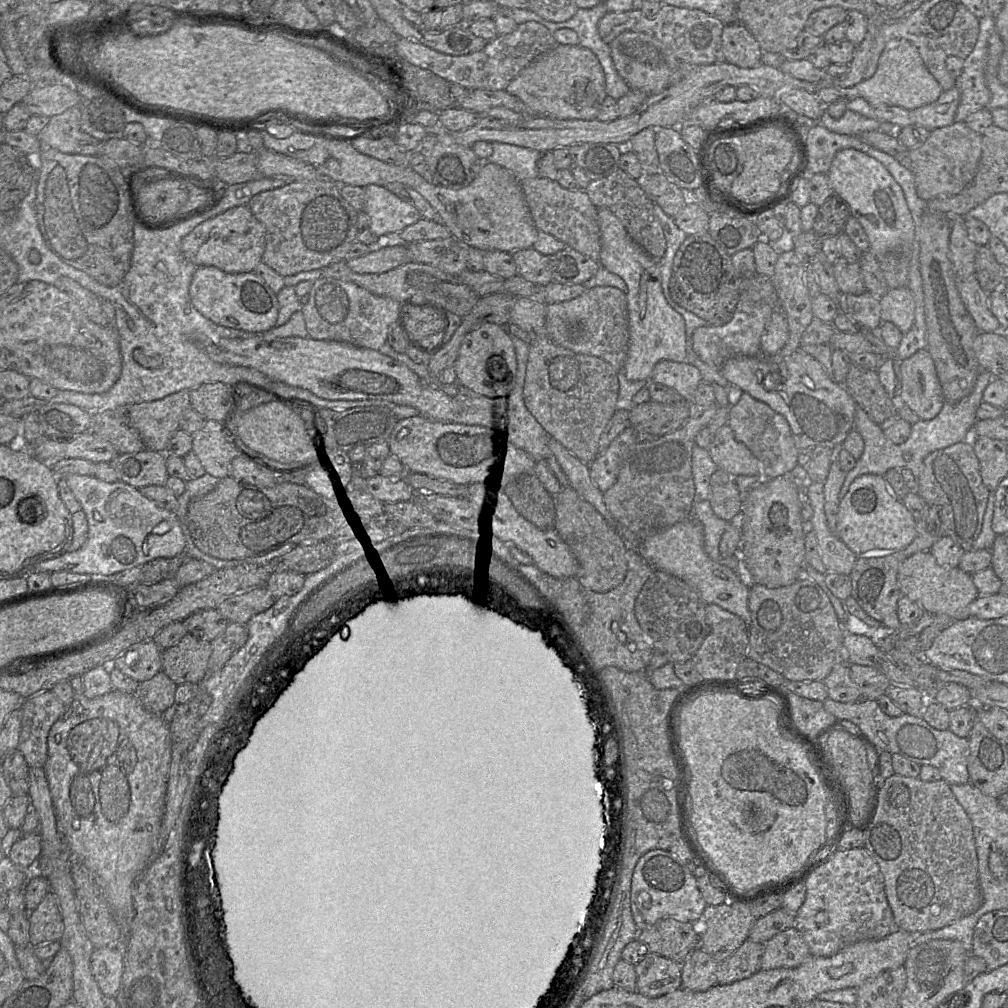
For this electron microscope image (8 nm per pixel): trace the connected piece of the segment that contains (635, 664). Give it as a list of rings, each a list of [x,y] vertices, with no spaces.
[[[628,548],[627,562],[626,576],[617,587],[607,592],[584,588],[583,595],[590,607],[590,616],[584,624],[572,626],[599,672],[605,667],[616,667],[626,672],[645,671],[653,655],[654,647],[635,616],[635,602],[655,569],[641,556],[638,548]]]

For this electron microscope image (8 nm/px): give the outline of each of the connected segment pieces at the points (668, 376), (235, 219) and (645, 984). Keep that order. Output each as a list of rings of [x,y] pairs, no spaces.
[[[661,360],[653,368],[650,380],[675,390],[684,401],[692,402],[694,393],[703,381],[699,370],[688,362]]]
[[[247,205],[232,207],[197,225],[181,242],[184,256],[196,266],[214,266],[227,273],[252,272],[262,261],[265,227]]]
[[[648,952],[635,965],[636,990],[647,997],[659,997],[682,987],[681,963]]]

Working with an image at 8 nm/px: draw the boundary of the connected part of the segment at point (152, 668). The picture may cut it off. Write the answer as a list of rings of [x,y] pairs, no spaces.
[[[154,640],[144,641],[124,650],[113,661],[113,667],[141,683],[161,671],[162,651]]]

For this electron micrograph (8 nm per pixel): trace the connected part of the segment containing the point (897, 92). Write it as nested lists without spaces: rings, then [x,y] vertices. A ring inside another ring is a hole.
[[[894,39],[886,44],[879,57],[876,72],[871,78],[863,79],[850,88],[823,88],[816,95],[824,105],[863,98],[873,107],[887,104],[913,110],[933,103],[942,91],[939,82],[926,68],[917,48],[906,39]]]

